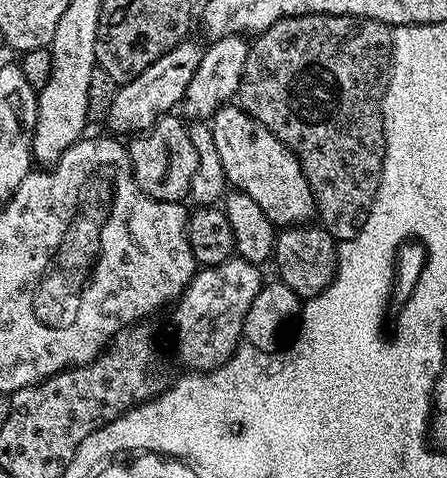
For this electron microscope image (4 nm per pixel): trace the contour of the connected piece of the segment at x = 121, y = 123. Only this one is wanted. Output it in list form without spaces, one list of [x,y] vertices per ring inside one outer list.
[[[185,39],[177,43],[162,59],[158,59],[142,75],[123,82],[114,95],[114,104],[110,106],[110,115],[106,122],[107,128],[116,135],[128,133],[135,135],[151,129],[157,117],[173,112],[172,109],[181,104],[186,95],[186,87],[190,87],[190,79],[194,79],[194,71],[198,71],[198,63],[202,59],[204,49],[193,39]]]

